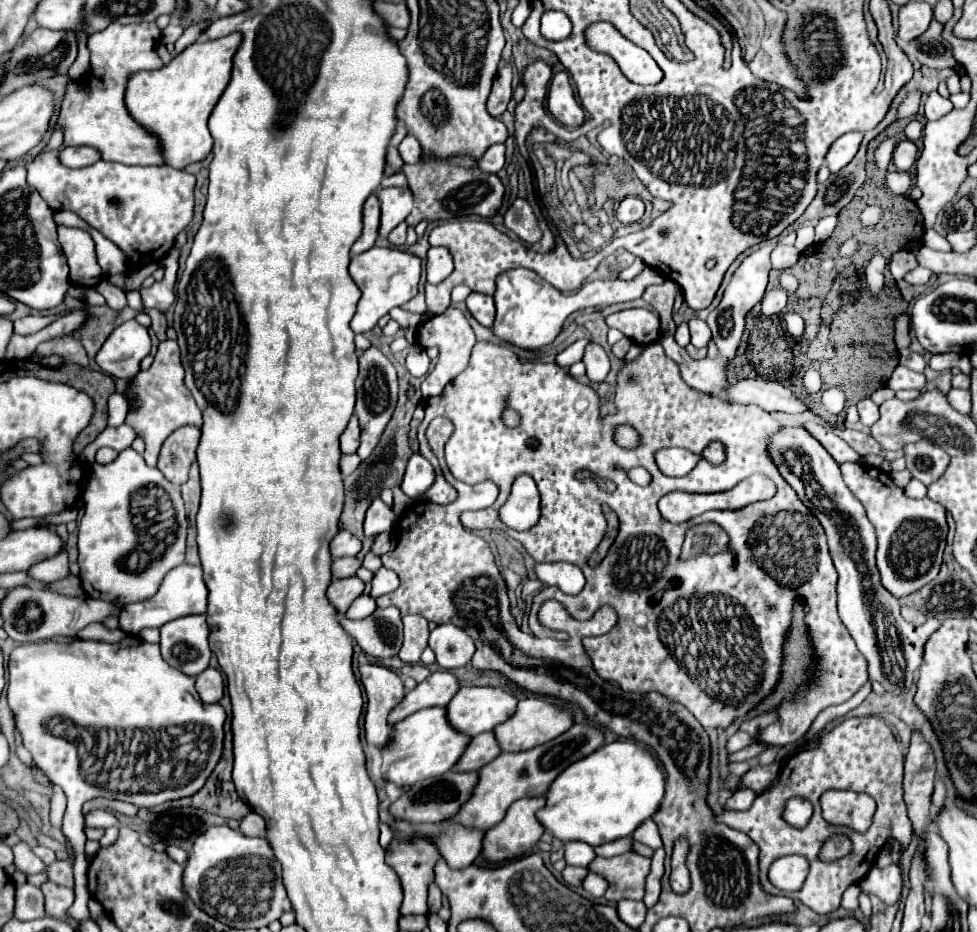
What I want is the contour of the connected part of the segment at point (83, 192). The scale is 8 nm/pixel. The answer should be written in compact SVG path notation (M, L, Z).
M65 147L45 152L35 157L27 165L27 183L39 191L53 211L73 211L83 217L91 227L101 231L111 239L119 249L129 257L129 267L141 267L151 261L161 261L175 243L175 237L191 223L193 219L193 187L195 177L187 171L173 169L169 165L121 165L121 163L99 160L83 169L69 169L57 161L57 154Z

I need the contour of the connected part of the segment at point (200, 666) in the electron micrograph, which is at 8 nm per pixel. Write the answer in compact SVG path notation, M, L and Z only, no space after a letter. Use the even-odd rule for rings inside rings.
M187 615L169 621L161 627L161 655L181 673L195 677L209 667L211 649L207 637L205 615Z

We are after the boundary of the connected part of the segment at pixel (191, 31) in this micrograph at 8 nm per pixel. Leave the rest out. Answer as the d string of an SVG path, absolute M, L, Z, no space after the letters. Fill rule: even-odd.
M197 23L188 27L181 37L175 42L175 49L173 55L176 55L183 51L185 47L189 46L191 43L194 43L198 37L202 34L202 30L205 29L208 23Z

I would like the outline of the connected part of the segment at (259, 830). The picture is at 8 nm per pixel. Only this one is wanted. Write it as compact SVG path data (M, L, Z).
M249 813L241 819L241 825L239 825L239 831L247 837L265 837L265 821L263 817L259 817L257 813Z

